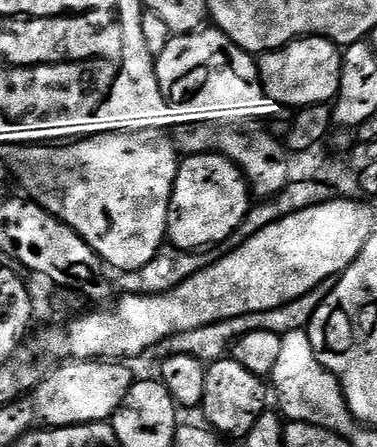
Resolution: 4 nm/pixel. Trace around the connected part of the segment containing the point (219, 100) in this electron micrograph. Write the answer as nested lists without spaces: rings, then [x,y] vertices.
[[[205,30],[187,38],[173,39],[164,55],[159,57],[156,85],[172,127],[177,153],[185,157],[222,156],[225,160],[231,160],[240,171],[245,183],[247,203],[253,209],[272,204],[294,182],[290,153],[277,132],[270,130],[270,122],[266,122],[269,103],[264,99],[262,86],[258,82],[257,61],[237,46],[226,33]]]

